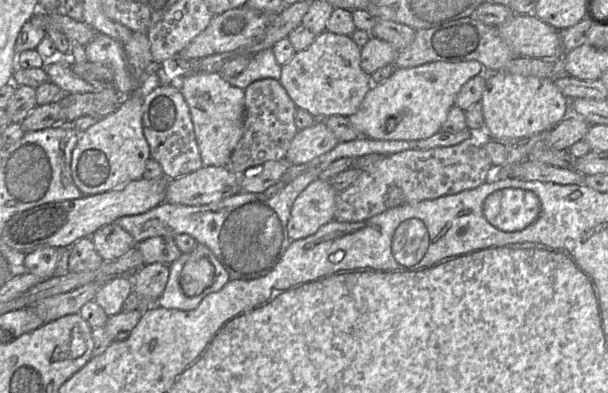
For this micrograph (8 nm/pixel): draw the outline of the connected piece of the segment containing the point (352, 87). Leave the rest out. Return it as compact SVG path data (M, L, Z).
M323 31L317 35L314 42L306 49L296 52L294 56L281 67L280 82L296 108L310 113L315 119L330 116L349 117L355 114L363 102L367 92L372 87L371 75L361 68L361 47L352 36Z

